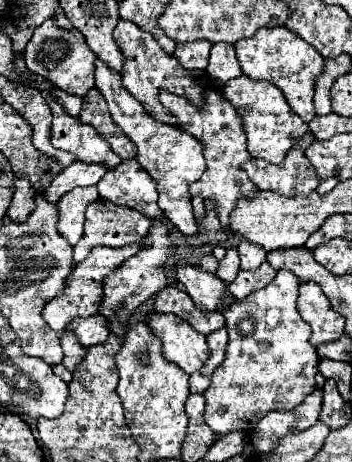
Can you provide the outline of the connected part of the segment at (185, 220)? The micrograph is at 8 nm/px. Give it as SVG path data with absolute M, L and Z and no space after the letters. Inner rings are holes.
M96 59L96 87L108 101L112 119L116 125L130 137L130 141L138 147L138 163L150 173L150 177L158 185L158 205L164 211L164 215L190 239L196 239L200 235L194 213L192 213L192 203L188 199L188 185L196 181L204 173L204 157L200 151L200 143L190 139L190 135L184 135L184 131L160 123L152 119L152 115L146 113L144 105L136 101L124 87L122 87L122 77L114 71L110 71L100 59Z

